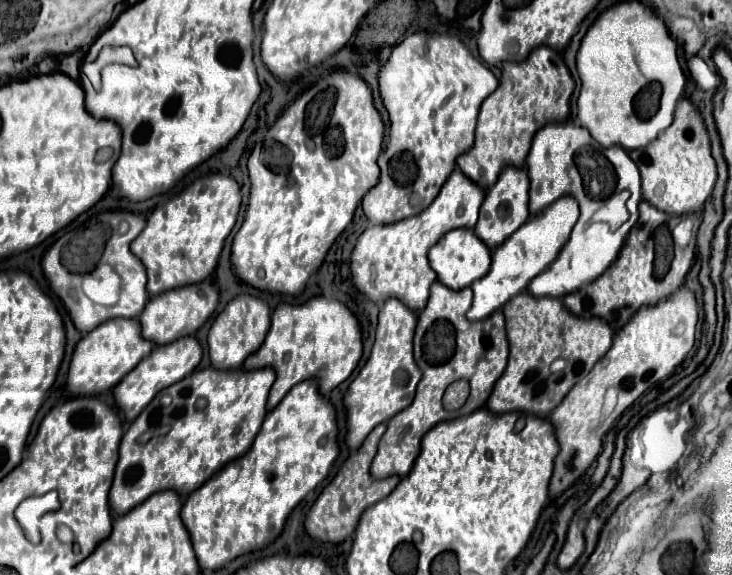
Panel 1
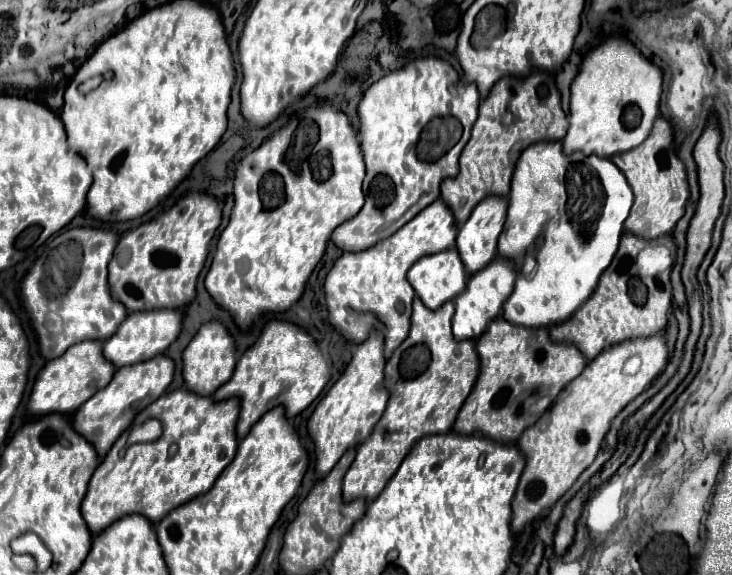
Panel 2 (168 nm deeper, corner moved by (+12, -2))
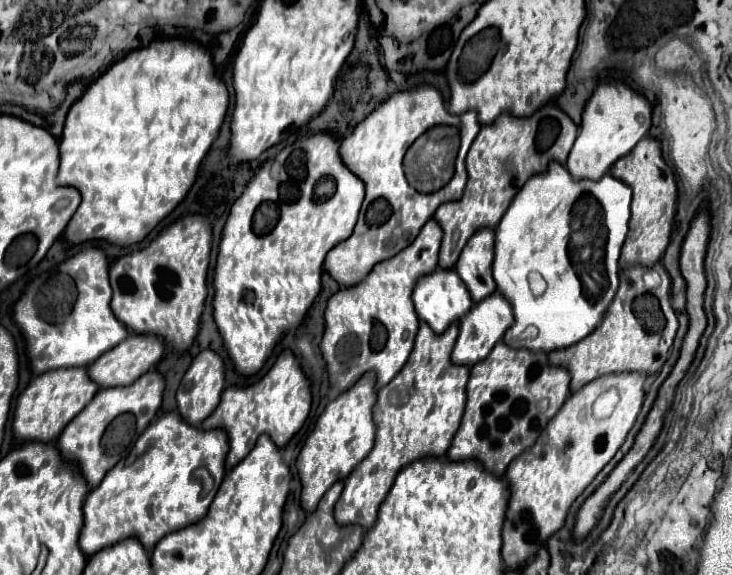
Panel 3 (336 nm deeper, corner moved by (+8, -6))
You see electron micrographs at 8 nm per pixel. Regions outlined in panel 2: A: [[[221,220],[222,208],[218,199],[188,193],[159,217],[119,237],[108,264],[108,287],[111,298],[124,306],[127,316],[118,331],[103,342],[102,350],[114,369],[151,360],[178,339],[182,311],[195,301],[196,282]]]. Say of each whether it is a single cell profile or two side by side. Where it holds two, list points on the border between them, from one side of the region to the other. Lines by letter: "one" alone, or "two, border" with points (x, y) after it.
A: two, border (181, 312), (162, 308), (157, 311), (127, 313)

